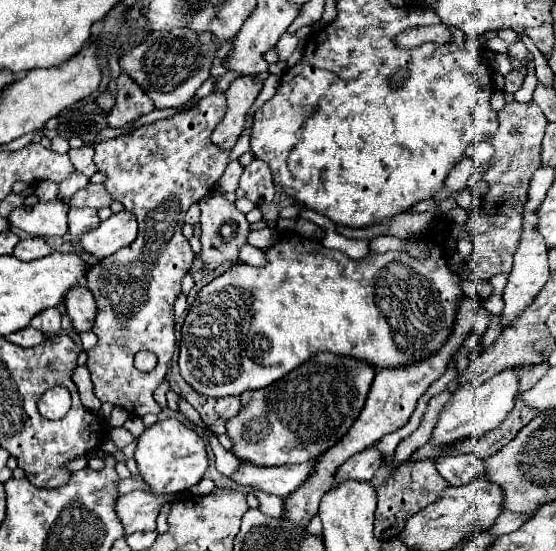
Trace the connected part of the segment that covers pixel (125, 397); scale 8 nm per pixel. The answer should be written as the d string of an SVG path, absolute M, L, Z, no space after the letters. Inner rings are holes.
M213 91L211 95L203 97L197 107L179 113L171 119L155 121L151 125L143 125L127 135L105 139L95 143L95 165L99 171L107 173L105 187L113 195L113 199L121 201L127 211L135 213L139 223L139 235L129 245L119 249L115 255L109 255L91 271L87 273L87 287L97 299L97 321L95 321L95 335L99 337L97 345L87 351L89 361L87 369L91 371L95 395L101 401L109 401L113 405L119 405L127 409L131 415L143 417L147 413L159 413L159 405L153 399L153 391L163 383L167 373L167 363L173 357L175 351L175 323L173 323L173 303L177 301L181 293L181 279L191 267L193 251L189 247L189 241L183 237L183 225L185 225L185 213L193 203L199 203L205 195L209 195L217 181L221 179L227 163L229 153L223 147L215 145L211 141L211 133L219 125L219 119L227 113L227 99L223 91ZM139 351L153 351L159 357L157 367L151 373L141 373L135 369L133 359Z

